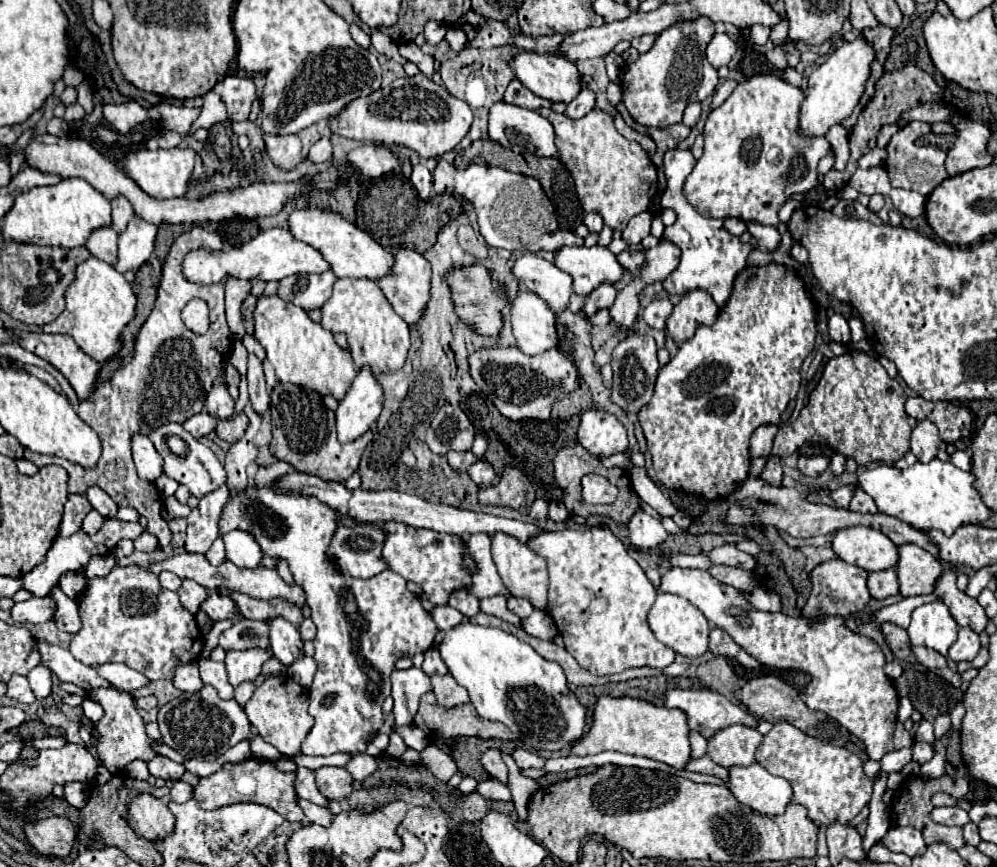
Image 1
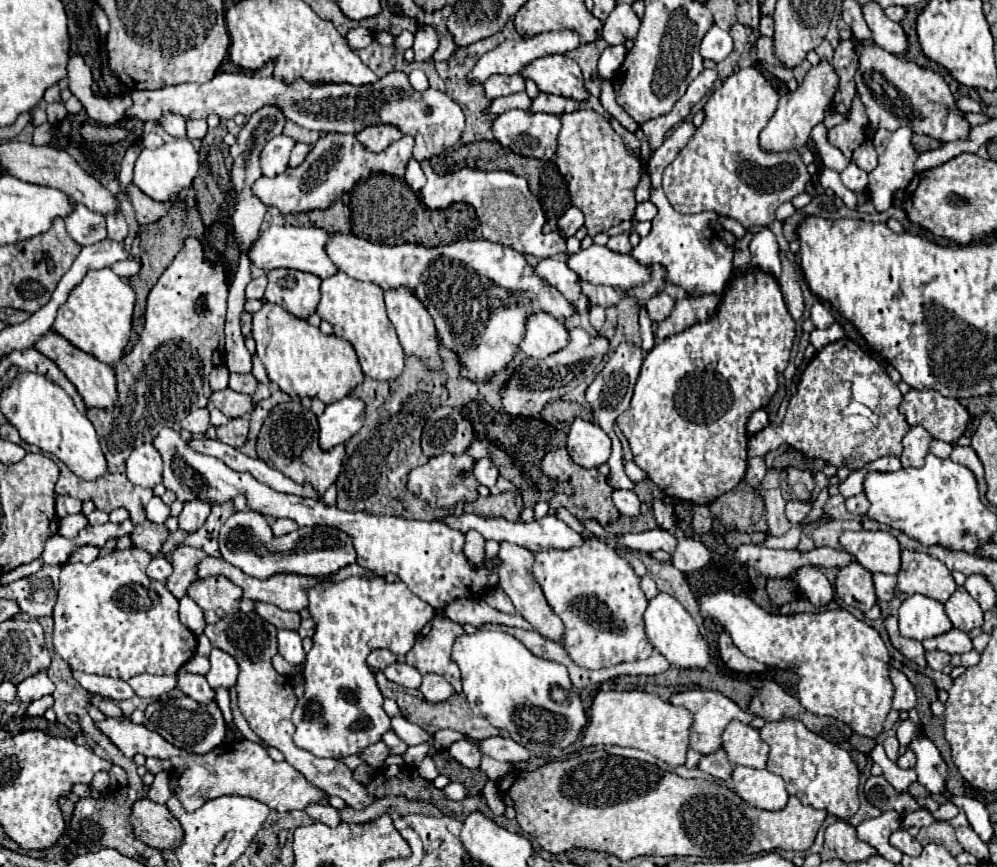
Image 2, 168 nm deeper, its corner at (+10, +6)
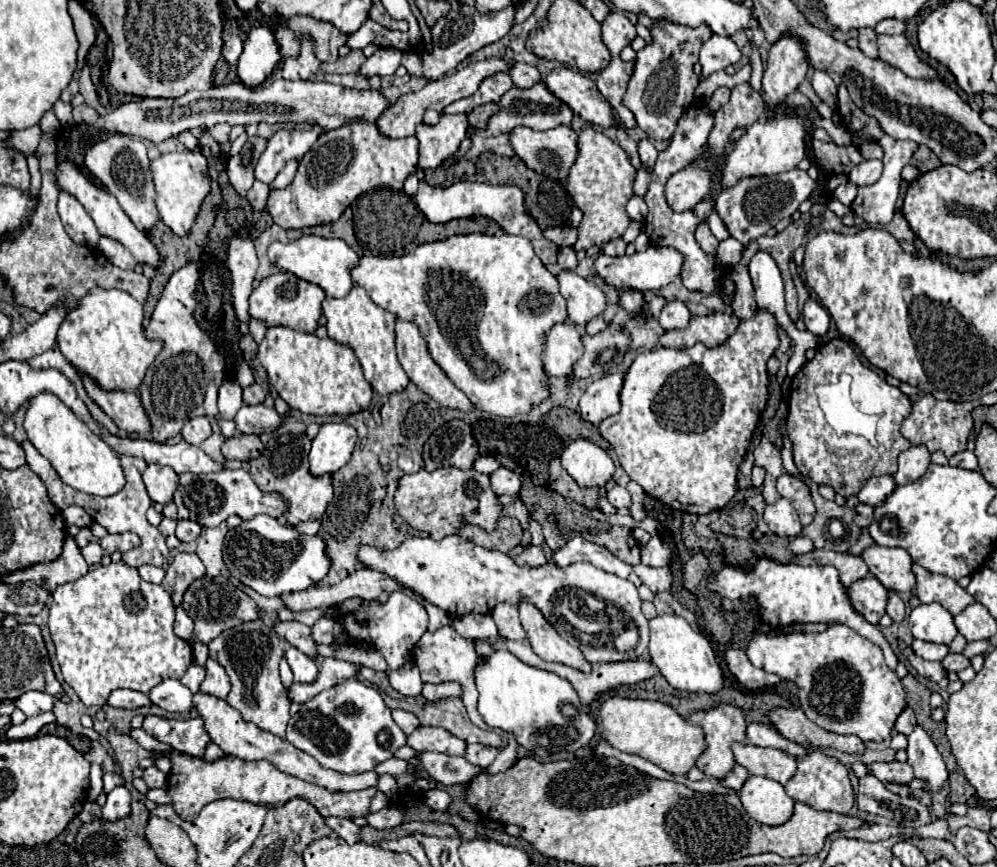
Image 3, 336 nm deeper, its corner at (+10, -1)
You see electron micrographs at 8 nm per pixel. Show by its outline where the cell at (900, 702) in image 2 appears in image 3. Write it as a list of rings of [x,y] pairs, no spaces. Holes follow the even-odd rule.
[[[757,558],[753,566],[733,568],[721,566],[719,572],[711,572],[707,578],[707,592],[717,594],[719,598],[741,600],[753,598],[759,606],[759,618],[769,626],[789,626],[789,624],[845,624],[853,628],[863,638],[871,640],[883,650],[885,662],[891,670],[897,666],[897,656],[893,654],[889,642],[881,634],[879,626],[869,624],[853,606],[847,594],[847,588],[839,580],[839,572],[833,566],[799,566],[799,564],[779,564],[771,558]]]

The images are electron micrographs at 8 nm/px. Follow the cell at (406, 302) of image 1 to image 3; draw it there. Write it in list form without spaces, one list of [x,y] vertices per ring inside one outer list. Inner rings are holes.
[[[397,320],[395,332],[397,332],[397,356],[399,356],[399,362],[401,362],[403,370],[407,372],[409,380],[411,380],[417,388],[421,388],[421,392],[425,392],[427,396],[431,396],[433,400],[437,400],[441,406],[445,406],[445,408],[455,408],[455,410],[461,410],[461,412],[469,412],[469,410],[473,408],[471,400],[445,376],[445,372],[443,372],[443,370],[437,366],[437,362],[429,356],[429,350],[427,350],[423,332],[421,332],[413,322],[405,322],[405,320]]]

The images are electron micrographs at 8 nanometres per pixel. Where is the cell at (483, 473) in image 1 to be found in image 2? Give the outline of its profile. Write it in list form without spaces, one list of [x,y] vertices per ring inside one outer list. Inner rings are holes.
[[[487,457],[475,461],[475,465],[473,465],[473,475],[475,475],[477,481],[479,481],[481,485],[485,485],[485,487],[493,487],[495,481],[497,481],[497,477],[499,477],[495,465],[493,465],[491,459],[487,459]]]

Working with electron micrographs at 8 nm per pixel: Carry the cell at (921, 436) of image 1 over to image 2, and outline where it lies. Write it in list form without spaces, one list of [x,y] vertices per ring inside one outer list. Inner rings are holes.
[[[913,425],[903,437],[903,447],[905,447],[901,453],[903,467],[921,467],[925,455],[929,453],[929,443],[931,443],[929,431],[921,425]]]

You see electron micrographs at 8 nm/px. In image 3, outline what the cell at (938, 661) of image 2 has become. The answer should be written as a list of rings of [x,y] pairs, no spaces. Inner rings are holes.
[[[949,654],[949,656],[943,658],[943,666],[945,666],[945,670],[949,670],[949,672],[959,672],[959,670],[971,666],[971,660],[965,658],[963,654]]]

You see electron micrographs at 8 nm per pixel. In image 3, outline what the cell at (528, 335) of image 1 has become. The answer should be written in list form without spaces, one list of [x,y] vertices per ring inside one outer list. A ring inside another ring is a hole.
[[[555,324],[545,336],[543,364],[549,376],[567,378],[571,376],[573,364],[583,356],[581,336],[573,324]]]

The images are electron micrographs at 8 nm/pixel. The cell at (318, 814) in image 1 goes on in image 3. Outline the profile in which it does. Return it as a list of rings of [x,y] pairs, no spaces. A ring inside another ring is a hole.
[[[329,816],[329,818],[325,818],[325,822],[327,822],[327,826],[329,826],[337,836],[341,836],[347,844],[361,842],[361,836],[359,836],[359,830],[361,830],[361,828],[359,828],[353,820]]]

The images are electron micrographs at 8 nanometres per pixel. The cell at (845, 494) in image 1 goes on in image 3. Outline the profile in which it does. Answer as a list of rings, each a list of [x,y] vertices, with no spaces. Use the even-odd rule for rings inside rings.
[[[875,476],[869,478],[869,482],[861,488],[857,498],[859,502],[875,508],[877,504],[881,504],[881,500],[885,500],[885,496],[889,496],[889,492],[893,492],[893,488],[895,488],[893,476]]]

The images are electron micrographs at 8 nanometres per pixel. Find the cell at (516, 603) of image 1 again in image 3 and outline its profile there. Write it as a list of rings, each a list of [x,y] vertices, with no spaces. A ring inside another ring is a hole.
[[[497,604],[491,616],[499,628],[499,636],[503,636],[507,640],[525,640],[525,630],[519,622],[519,612],[515,606]]]

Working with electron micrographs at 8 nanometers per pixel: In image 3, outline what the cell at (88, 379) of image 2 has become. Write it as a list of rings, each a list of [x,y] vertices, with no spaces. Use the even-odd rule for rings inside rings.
[[[83,374],[85,390],[89,396],[103,408],[103,412],[127,434],[151,434],[151,422],[149,416],[145,416],[145,410],[141,408],[141,398],[131,392],[105,392],[101,390],[89,376]]]

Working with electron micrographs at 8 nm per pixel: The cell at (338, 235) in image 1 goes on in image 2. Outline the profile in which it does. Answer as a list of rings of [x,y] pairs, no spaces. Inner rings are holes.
[[[331,233],[325,251],[337,269],[353,279],[371,281],[383,289],[399,285],[413,287],[415,295],[431,313],[443,345],[459,353],[463,375],[473,381],[489,379],[513,359],[529,313],[545,311],[555,319],[575,315],[573,305],[555,287],[539,279],[521,253],[487,239],[463,239],[425,249],[415,243],[381,245],[353,233]],[[481,277],[501,289],[501,297],[497,297],[493,313],[485,317],[485,325],[481,325]]]

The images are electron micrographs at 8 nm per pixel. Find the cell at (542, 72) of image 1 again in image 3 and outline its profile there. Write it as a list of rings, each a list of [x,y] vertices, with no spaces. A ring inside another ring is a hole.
[[[559,66],[549,72],[543,82],[587,124],[601,128],[615,126],[611,104],[601,96],[597,84],[587,74],[581,74],[567,66]]]

